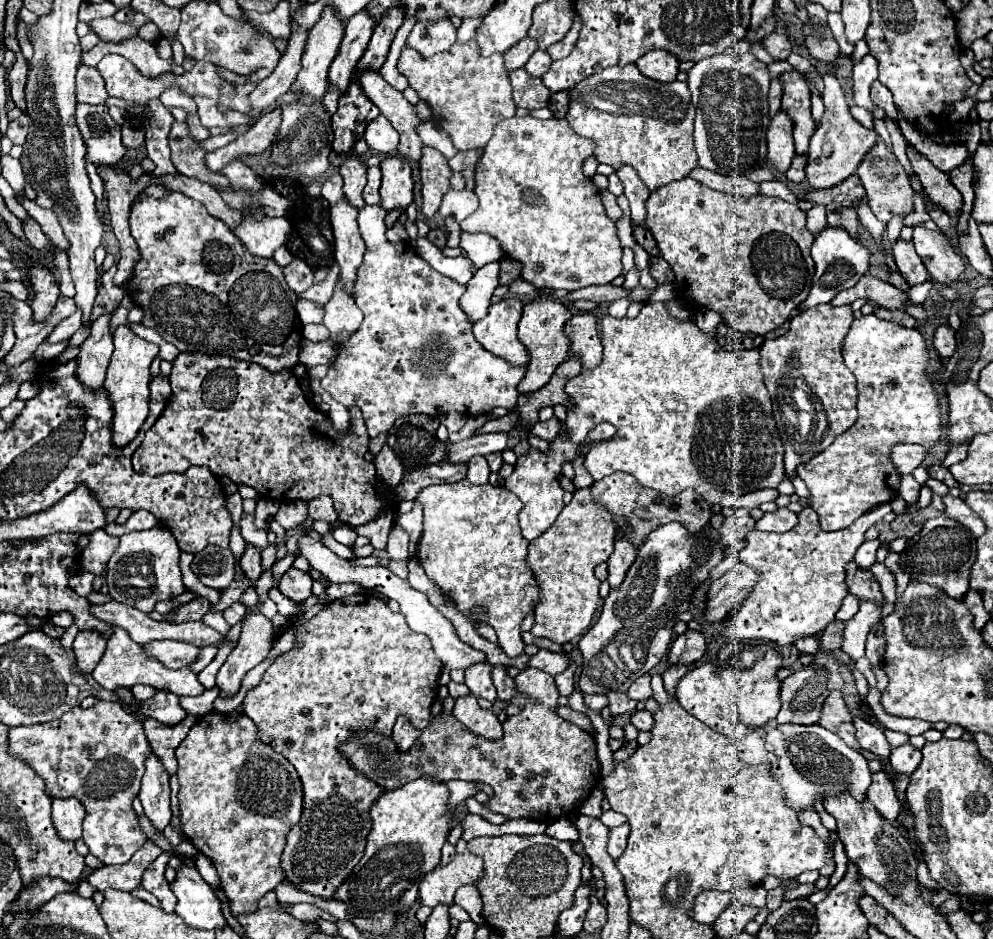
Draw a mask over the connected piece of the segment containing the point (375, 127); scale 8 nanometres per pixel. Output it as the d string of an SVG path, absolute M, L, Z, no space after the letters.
M382 114L366 126L364 140L374 152L382 152L382 154L394 154L398 148L398 132Z

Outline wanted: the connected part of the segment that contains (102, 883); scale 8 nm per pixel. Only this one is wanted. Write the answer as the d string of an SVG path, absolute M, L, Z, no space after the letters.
M148 840L144 848L136 850L128 864L122 866L102 866L98 870L92 870L92 874L86 878L92 888L104 892L106 888L118 888L118 890L134 890L138 888L142 880L142 872L148 868L152 860L156 860L162 854L162 850Z

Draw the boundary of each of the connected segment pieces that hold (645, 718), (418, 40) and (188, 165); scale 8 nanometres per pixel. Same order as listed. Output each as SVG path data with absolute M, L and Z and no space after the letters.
M640 710L640 712L634 712L634 716L632 716L632 724L634 724L638 730L646 730L646 732L650 732L650 730L652 730L652 724L654 724L654 718L652 718L650 712Z
M440 20L432 24L416 24L406 40L408 48L420 52L420 56L434 56L448 50L456 42L456 28L450 20Z
M174 122L169 134L169 146L172 148L172 162L180 174L204 180L214 188L232 188L224 174L208 170L208 166L204 164L206 152L200 150L198 142L192 140L186 124Z

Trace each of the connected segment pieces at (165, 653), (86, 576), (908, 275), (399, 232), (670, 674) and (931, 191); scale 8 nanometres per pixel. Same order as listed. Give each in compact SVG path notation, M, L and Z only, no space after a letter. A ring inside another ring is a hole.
M154 640L142 646L146 656L152 656L154 660L162 662L168 668L184 668L188 666L196 656L198 650L192 644L184 644L184 642L170 642L170 640Z
M86 572L76 574L73 577L70 578L68 584L72 590L74 590L79 596L81 597L87 597L92 592L94 592L94 588L92 586L92 581L95 578L95 575L91 572ZM75 580L78 581L78 583L75 583Z
M898 240L892 248L892 254L896 258L896 266L900 270L900 274L904 276L904 280L908 282L908 286L916 286L928 280L928 272L920 260L920 256L914 250L912 242L904 242Z
M396 222L390 230L386 230L386 238L388 238L390 242L404 242L404 240L408 240L406 230L404 230L404 226L402 226L400 222Z
M672 666L672 668L668 668L668 670L664 672L662 678L664 678L664 686L666 686L668 696L674 698L674 686L678 684L678 680L680 680L688 670L692 670L692 666Z
M908 148L908 158L910 158L910 164L912 164L916 176L920 178L926 194L936 204L940 204L948 212L948 216L952 216L952 218L958 216L962 210L962 194L952 186L948 174L938 170L926 156L922 156L914 148Z

